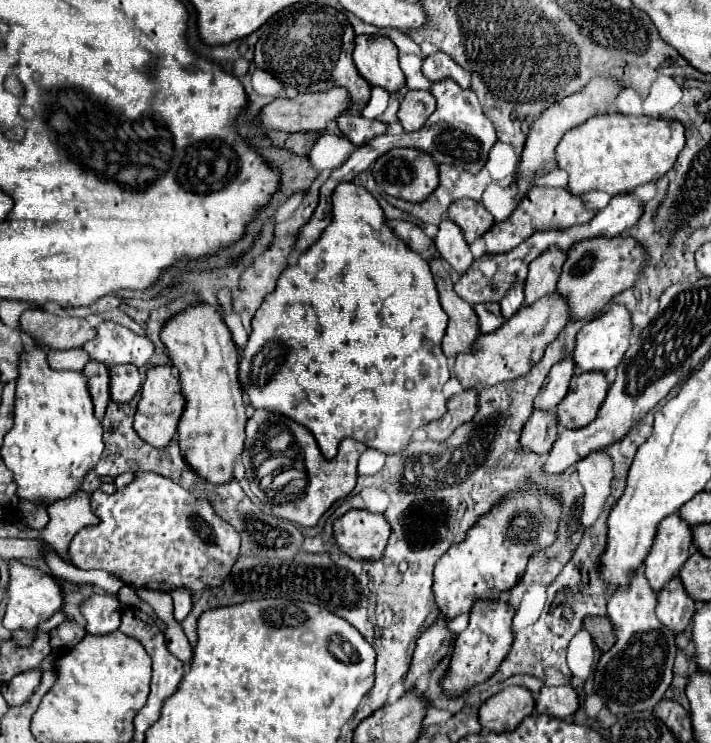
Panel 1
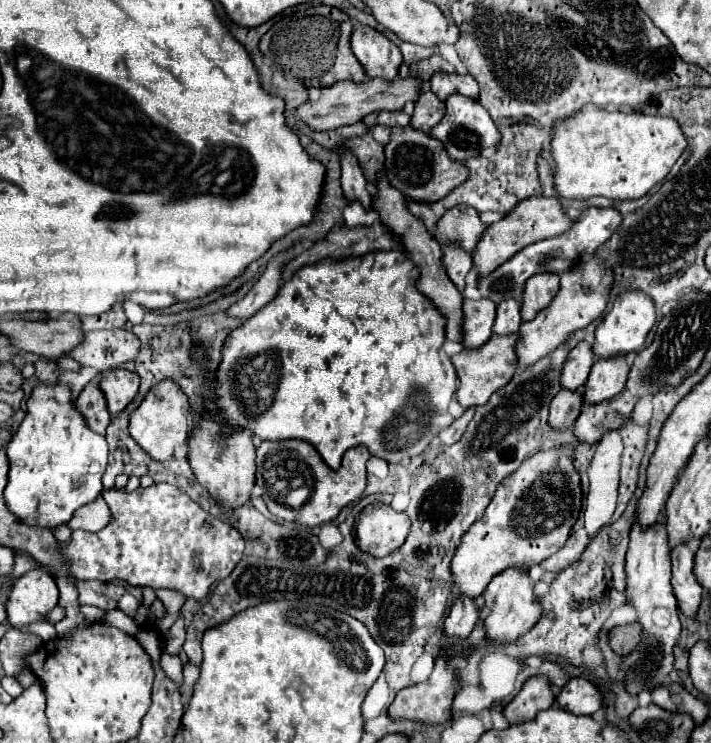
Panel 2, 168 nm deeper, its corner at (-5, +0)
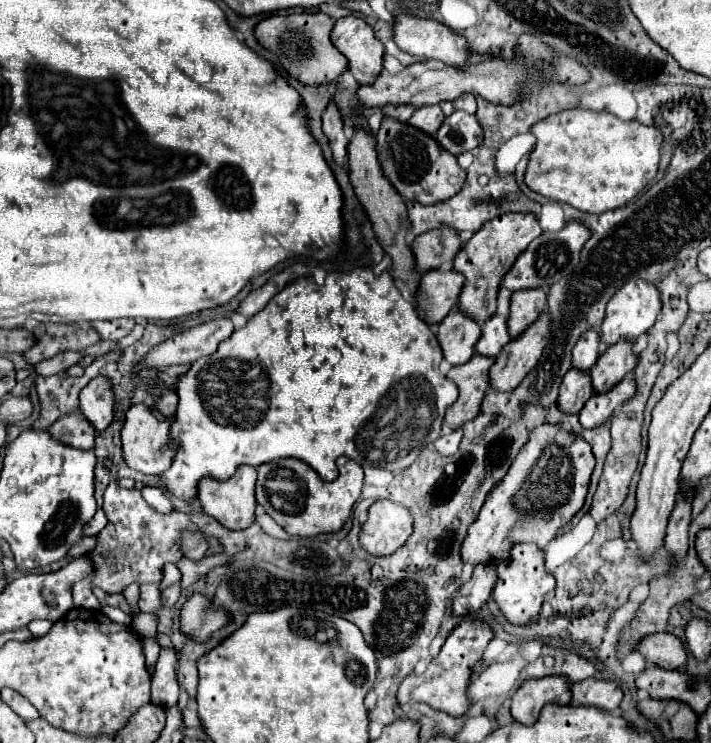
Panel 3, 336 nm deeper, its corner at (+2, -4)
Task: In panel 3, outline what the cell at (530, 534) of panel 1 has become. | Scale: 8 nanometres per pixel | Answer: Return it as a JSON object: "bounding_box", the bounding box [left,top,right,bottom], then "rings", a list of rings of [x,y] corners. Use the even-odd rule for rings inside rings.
{"bounding_box":[460,425,594,565],"rings":[[[558,425],[536,427],[530,433],[530,443],[516,455],[510,471],[490,491],[478,519],[468,527],[460,551],[462,561],[472,565],[498,565],[510,555],[510,547],[518,543],[536,543],[544,551],[560,527],[582,509],[592,469],[594,455],[582,437]]]}

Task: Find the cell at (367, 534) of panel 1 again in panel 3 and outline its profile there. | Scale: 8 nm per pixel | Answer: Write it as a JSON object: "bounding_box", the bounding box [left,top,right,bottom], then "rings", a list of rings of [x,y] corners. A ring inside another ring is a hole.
{"bounding_box":[358,499,412,557],"rings":[[[380,499],[368,509],[368,519],[358,533],[358,541],[370,555],[384,557],[400,549],[410,533],[412,517],[408,509],[404,505]]]}

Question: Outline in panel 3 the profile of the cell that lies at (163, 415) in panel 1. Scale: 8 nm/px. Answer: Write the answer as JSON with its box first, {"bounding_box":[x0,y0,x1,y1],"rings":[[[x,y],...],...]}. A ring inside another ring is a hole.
{"bounding_box":[122,405,178,475],"rings":[[[132,405],[126,411],[126,421],[122,427],[122,447],[124,447],[124,459],[126,463],[140,471],[140,473],[150,473],[150,475],[158,475],[164,473],[176,451],[178,451],[178,443],[170,437],[170,419],[158,421],[158,417],[152,413],[152,409],[148,409],[146,405]]]}

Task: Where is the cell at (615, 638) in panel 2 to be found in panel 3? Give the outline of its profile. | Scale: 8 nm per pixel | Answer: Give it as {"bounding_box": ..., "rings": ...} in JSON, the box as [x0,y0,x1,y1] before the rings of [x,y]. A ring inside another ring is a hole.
{"bounding_box":[636,633,686,669],"rings":[[[652,633],[640,639],[636,651],[644,655],[644,659],[662,669],[678,669],[686,663],[686,651],[682,641],[670,633]]]}

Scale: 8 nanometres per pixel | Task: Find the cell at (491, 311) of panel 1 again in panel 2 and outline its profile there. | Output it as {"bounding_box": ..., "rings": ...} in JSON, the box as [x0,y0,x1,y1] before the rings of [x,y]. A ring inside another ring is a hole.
{"bounding_box":[461,299,495,349],"rings":[[[465,299],[465,339],[461,345],[465,349],[481,347],[491,337],[491,327],[495,321],[495,303],[491,299]]]}

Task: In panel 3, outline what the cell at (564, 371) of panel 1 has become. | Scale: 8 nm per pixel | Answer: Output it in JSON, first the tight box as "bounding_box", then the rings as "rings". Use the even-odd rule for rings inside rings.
{"bounding_box":[572,329,600,371],"rings":[[[598,329],[586,331],[578,339],[578,343],[574,345],[574,351],[572,351],[572,367],[578,369],[578,371],[590,371],[590,367],[598,359],[598,351],[600,351]]]}

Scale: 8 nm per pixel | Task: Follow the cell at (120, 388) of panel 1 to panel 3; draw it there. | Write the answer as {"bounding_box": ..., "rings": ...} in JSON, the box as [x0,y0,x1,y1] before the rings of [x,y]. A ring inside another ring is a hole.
{"bounding_box":[80,377,114,431],"rings":[[[94,377],[80,393],[80,411],[96,431],[106,429],[114,419],[114,391],[108,377]]]}

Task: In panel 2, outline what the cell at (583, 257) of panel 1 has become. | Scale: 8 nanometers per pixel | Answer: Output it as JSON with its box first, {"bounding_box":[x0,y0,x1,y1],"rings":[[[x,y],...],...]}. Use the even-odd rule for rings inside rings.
{"bounding_box":[515,257,613,369],"rings":[[[587,257],[581,265],[567,271],[565,275],[561,275],[561,289],[557,291],[557,295],[549,303],[549,307],[545,307],[533,321],[521,323],[519,341],[515,345],[515,353],[519,357],[519,367],[523,369],[523,367],[529,367],[535,361],[543,359],[553,349],[557,349],[563,341],[567,341],[567,337],[573,331],[583,329],[593,319],[597,319],[607,305],[611,287],[613,287],[613,273],[597,257]]]}

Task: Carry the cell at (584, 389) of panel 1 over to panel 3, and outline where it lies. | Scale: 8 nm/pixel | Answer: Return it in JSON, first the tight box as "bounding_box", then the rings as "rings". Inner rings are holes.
{"bounding_box":[590,343,636,393],"rings":[[[618,343],[618,347],[608,347],[590,369],[594,393],[610,391],[618,381],[626,377],[636,367],[636,355],[632,353],[632,343]]]}

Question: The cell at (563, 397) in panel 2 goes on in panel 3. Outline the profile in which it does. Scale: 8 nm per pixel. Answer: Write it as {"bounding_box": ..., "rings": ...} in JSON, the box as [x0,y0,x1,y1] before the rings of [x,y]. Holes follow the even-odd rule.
{"bounding_box":[558,369,592,413],"rings":[[[570,369],[564,375],[560,395],[558,395],[558,409],[562,413],[578,413],[582,405],[592,397],[592,381],[588,373],[578,369]]]}

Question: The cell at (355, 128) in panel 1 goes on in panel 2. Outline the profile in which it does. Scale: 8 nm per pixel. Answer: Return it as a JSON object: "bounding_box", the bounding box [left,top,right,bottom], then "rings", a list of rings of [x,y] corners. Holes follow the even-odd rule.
{"bounding_box":[363,111,409,127],"rings":[[[377,111],[367,115],[363,121],[367,123],[367,127],[373,125],[387,125],[387,127],[405,127],[409,125],[409,115],[403,111]]]}

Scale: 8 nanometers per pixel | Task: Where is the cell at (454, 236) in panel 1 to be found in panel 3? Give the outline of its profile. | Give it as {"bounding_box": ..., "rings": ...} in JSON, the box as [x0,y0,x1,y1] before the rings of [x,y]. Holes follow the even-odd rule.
{"bounding_box":[418,269,464,323],"rings":[[[430,269],[422,273],[422,303],[418,307],[426,307],[430,311],[430,321],[440,323],[452,307],[458,303],[458,295],[464,285],[464,275],[450,269]]]}

